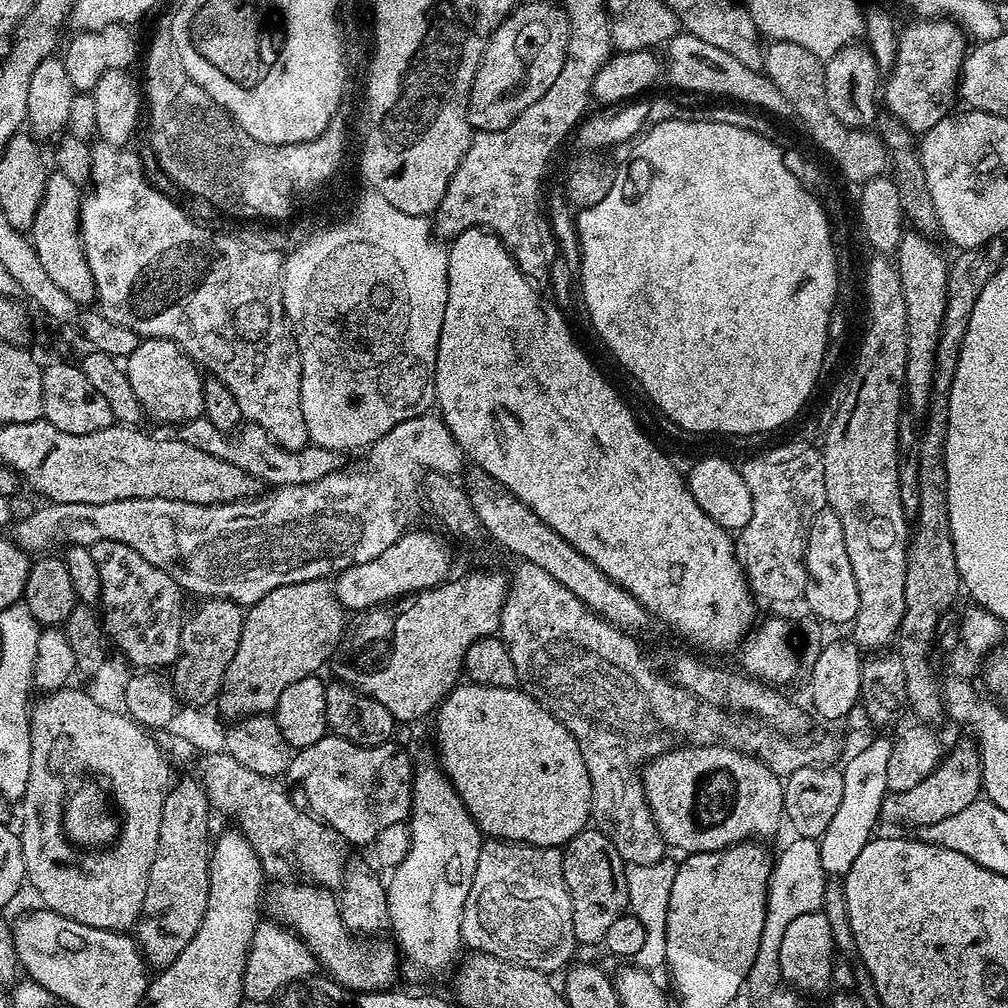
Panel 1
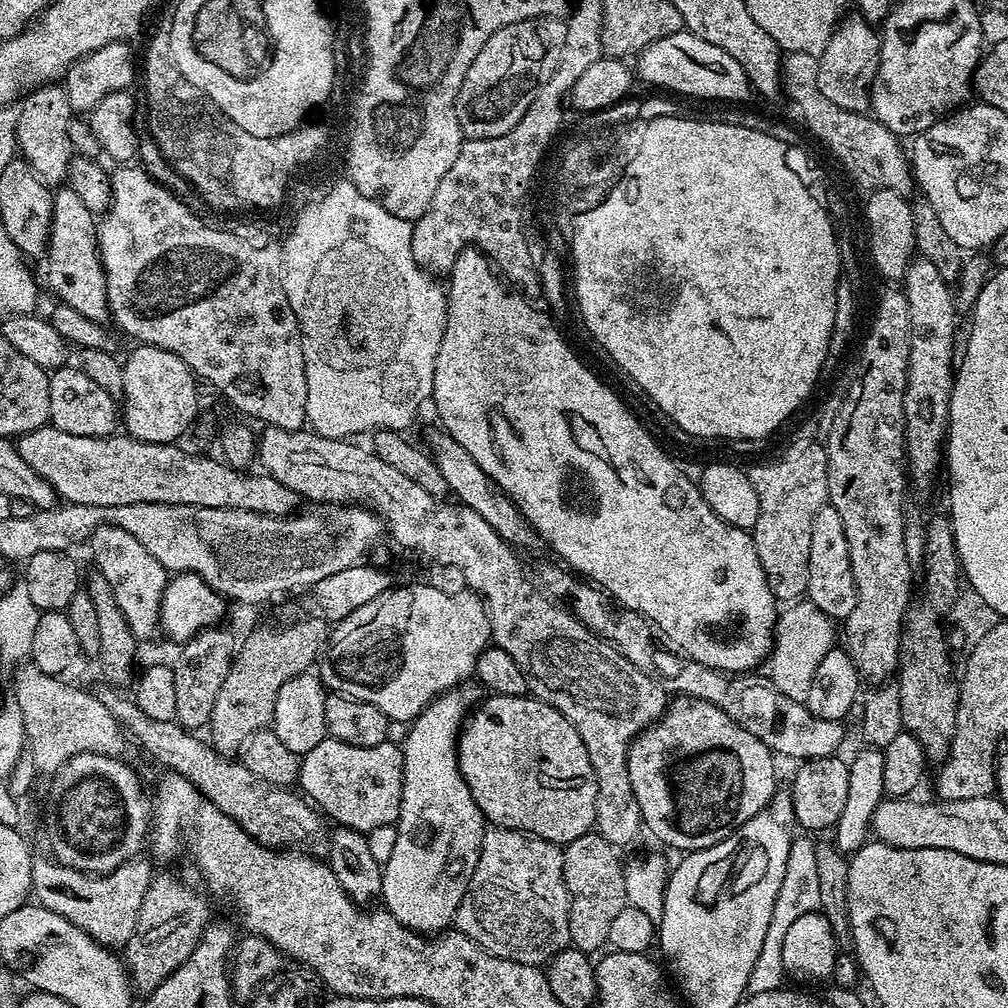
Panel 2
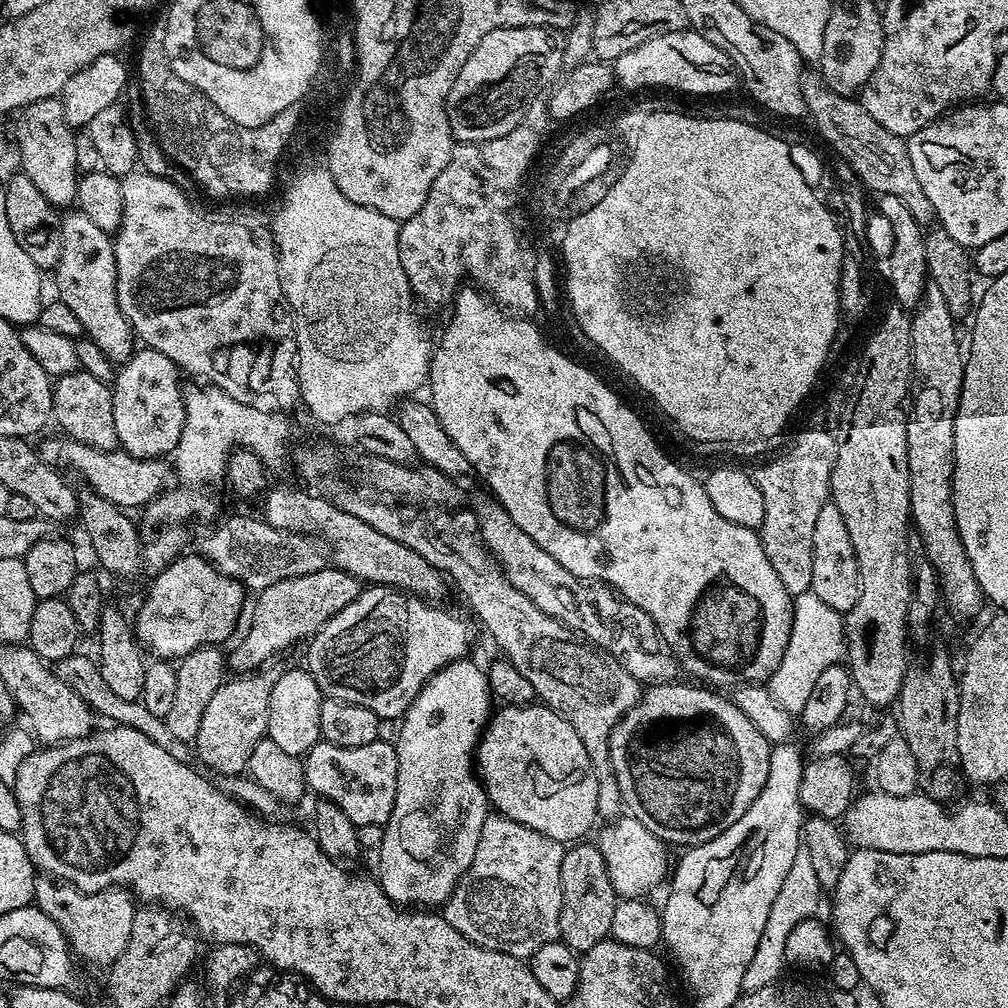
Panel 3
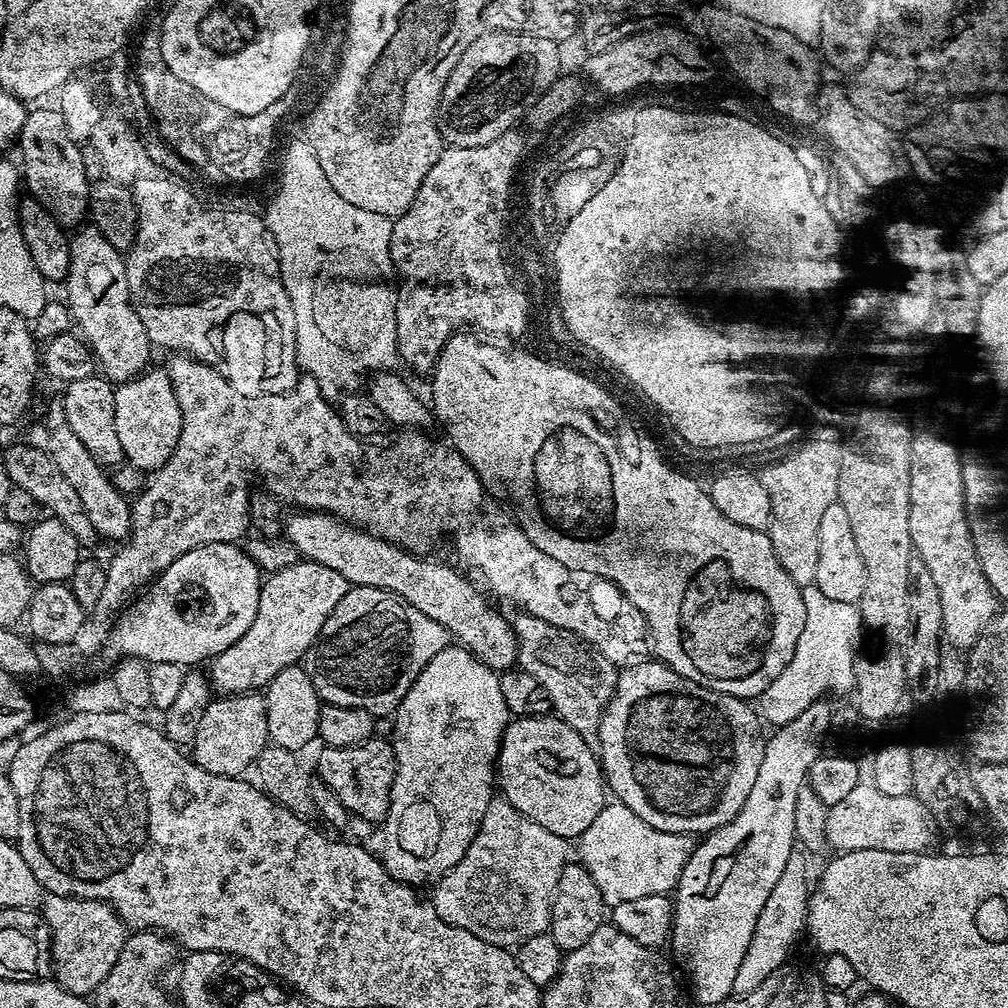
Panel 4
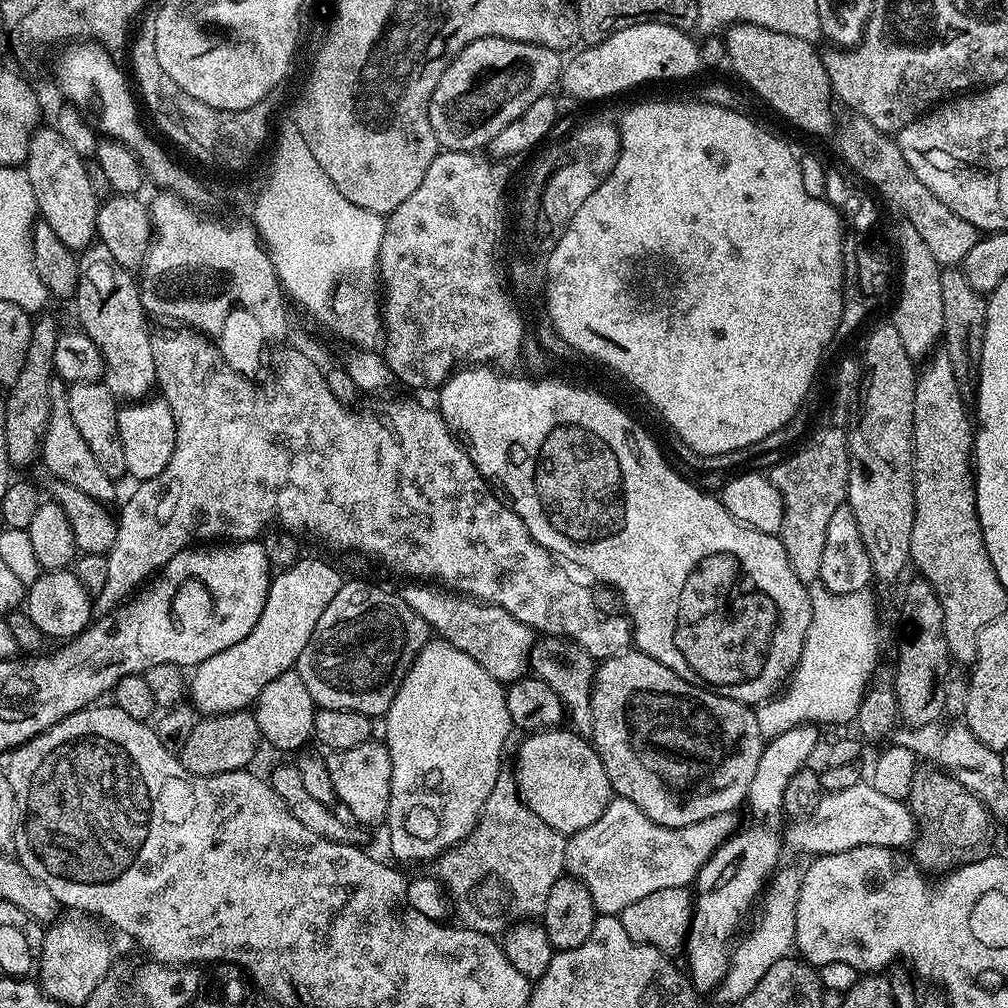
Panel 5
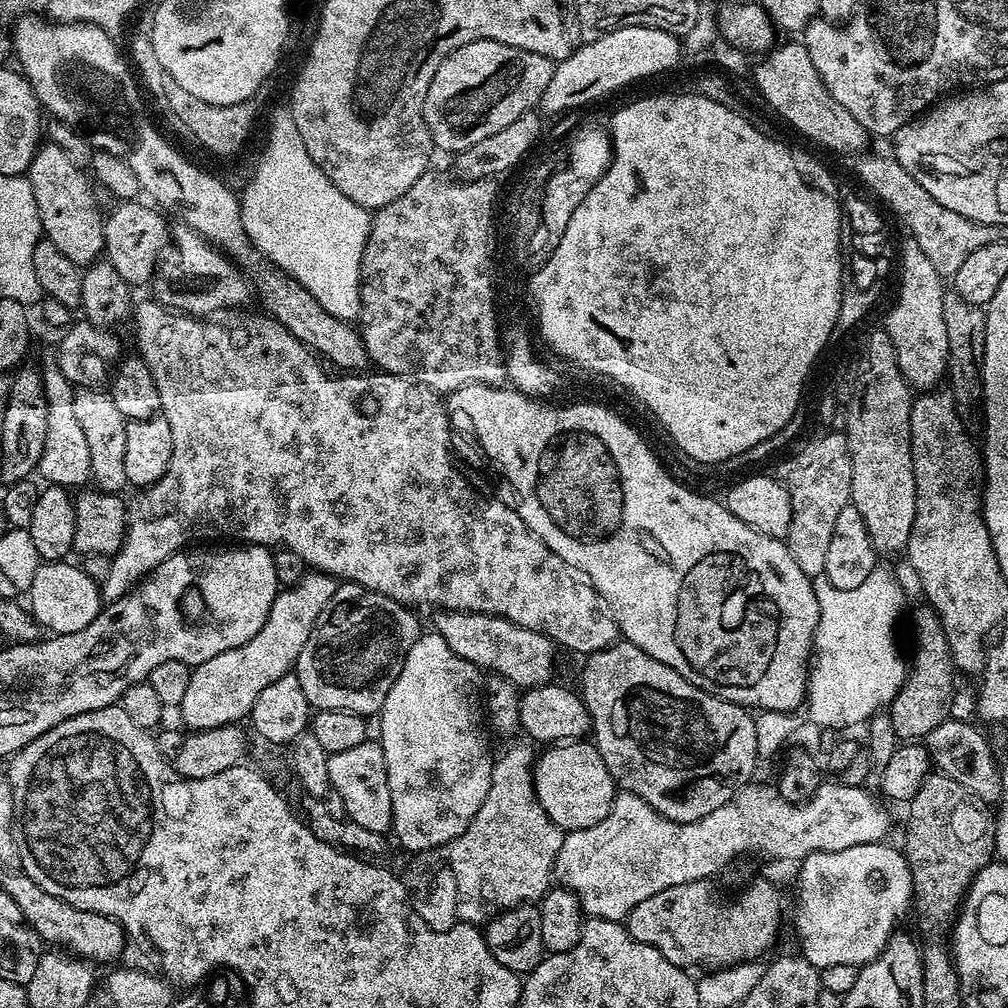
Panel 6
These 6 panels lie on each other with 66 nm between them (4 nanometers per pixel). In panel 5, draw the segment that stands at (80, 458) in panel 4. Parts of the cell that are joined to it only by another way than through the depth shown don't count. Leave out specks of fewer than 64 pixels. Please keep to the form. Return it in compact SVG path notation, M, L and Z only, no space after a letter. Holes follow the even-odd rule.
M60 386L52 389L52 405L50 406L50 418L48 419L48 430L42 437L42 464L49 468L51 474L57 480L64 480L70 486L78 486L82 494L90 494L90 498L101 502L109 502L116 496L117 481L98 466L98 458L86 446L82 434L78 434L78 426L70 418L68 409L68 397L65 389Z

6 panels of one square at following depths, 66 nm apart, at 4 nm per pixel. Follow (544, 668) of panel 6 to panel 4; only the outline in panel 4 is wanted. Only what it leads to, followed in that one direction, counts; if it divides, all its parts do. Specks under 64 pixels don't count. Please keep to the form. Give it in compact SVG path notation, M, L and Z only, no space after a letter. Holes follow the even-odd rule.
M296 510L291 514L292 517L289 515L283 521L283 535L303 559L330 566L330 570L338 570L338 574L342 574L349 585L381 588L399 596L414 606L414 610L422 610L426 618L434 618L434 622L446 629L459 647L477 656L497 674L511 669L517 663L516 635L509 617L491 608L484 601L485 593L480 593L464 577L467 575L451 563L439 564L436 560L428 560L432 558L427 555L408 552L397 544L386 542L345 520L331 516L329 512Z

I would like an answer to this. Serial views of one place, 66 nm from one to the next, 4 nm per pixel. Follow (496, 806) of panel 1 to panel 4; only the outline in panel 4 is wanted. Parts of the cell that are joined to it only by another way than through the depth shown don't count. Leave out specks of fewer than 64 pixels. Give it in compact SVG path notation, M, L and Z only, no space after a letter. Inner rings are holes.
M529 714L513 719L500 739L498 757L498 788L503 799L514 806L526 818L538 822L538 826L546 826L546 830L554 830L554 834L565 838L579 838L598 818L606 803L606 781L600 767L597 753L593 745L587 744L580 737L578 730L555 714L540 716Z

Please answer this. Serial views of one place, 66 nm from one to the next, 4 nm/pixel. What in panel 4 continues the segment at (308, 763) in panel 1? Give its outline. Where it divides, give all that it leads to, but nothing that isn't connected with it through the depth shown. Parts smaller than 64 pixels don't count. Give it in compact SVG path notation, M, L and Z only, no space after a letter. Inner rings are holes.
M373 738L358 746L325 747L323 751L320 756L319 779L330 786L338 798L342 798L342 806L346 806L351 815L373 822L383 821L388 814L392 783L396 777L396 755L391 743L384 738Z

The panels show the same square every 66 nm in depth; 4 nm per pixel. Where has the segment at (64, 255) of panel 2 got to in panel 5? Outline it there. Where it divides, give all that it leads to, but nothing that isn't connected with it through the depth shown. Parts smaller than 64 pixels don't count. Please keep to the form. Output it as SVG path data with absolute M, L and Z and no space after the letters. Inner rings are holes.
M93 242L79 253L80 269L74 303L79 327L91 338L104 360L102 383L120 402L139 402L157 387L153 333L148 332L149 317L140 301L138 280L106 250L106 246Z

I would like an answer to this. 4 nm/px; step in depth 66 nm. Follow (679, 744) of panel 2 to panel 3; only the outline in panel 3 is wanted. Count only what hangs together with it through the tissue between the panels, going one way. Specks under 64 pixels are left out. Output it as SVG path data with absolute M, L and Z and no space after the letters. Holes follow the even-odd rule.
M653 683L643 689L636 705L614 726L608 757L623 807L665 844L695 846L718 838L750 810L750 802L766 786L772 744L727 695L708 686L680 683Z

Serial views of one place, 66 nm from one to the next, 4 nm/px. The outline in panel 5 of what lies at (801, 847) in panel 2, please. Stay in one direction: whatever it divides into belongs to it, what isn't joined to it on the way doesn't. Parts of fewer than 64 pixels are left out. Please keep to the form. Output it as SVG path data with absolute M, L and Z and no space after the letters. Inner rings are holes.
M783 865L773 873L772 879L765 887L760 907L762 916L750 934L735 945L732 959L729 961L727 973L720 980L715 989L714 997L731 1006L736 1001L741 1001L753 992L758 982L766 976L774 963L787 959L793 948L797 934L797 906L798 892L801 890L801 873L792 866Z

